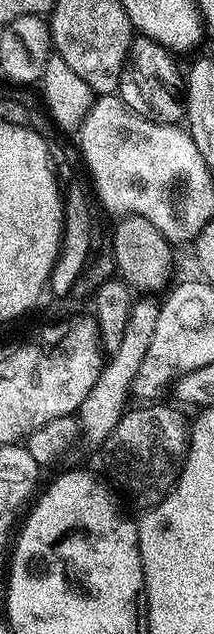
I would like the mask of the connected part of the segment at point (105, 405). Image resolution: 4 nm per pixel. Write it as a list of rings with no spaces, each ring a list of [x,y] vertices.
[[[134,299],[127,314],[127,327],[123,329],[123,343],[119,350],[115,350],[104,361],[99,378],[95,386],[91,386],[91,394],[83,398],[79,409],[79,419],[83,429],[84,439],[104,442],[115,430],[115,426],[127,411],[127,403],[131,398],[133,378],[139,370],[139,362],[143,360],[143,354],[147,354],[147,346],[151,344],[151,337],[155,334],[155,322],[159,322],[159,310],[161,304],[153,300]]]

